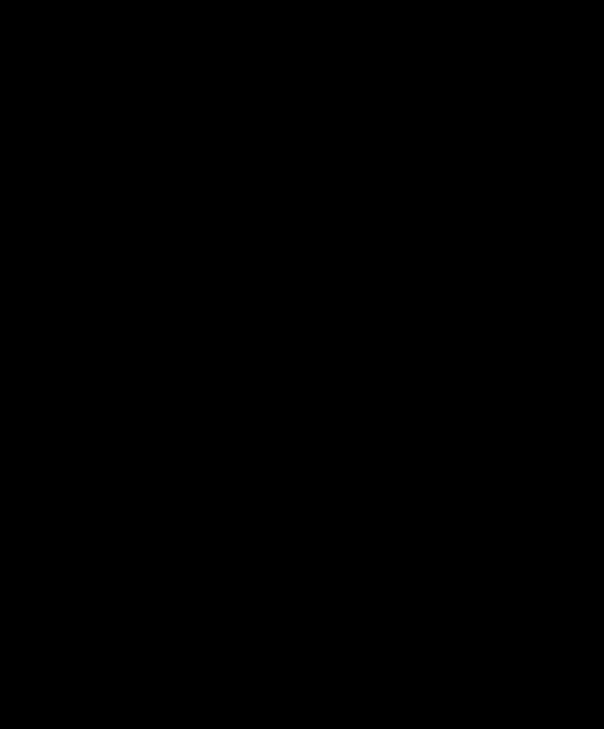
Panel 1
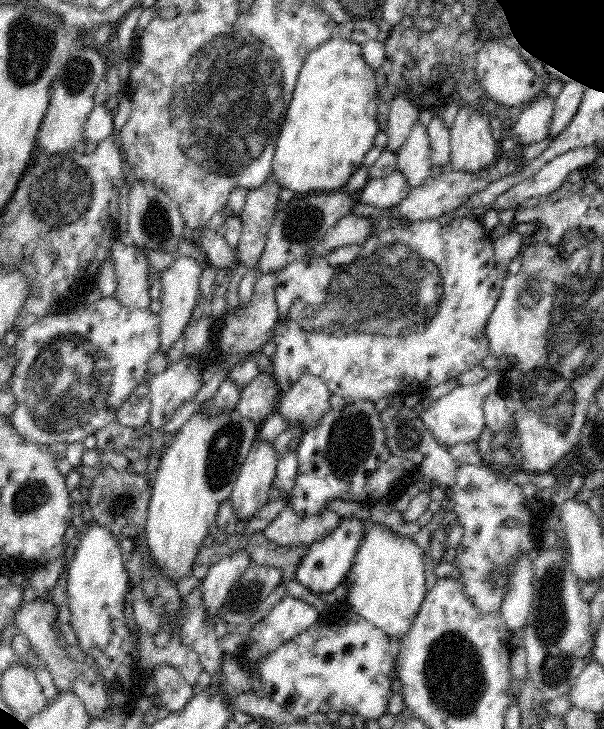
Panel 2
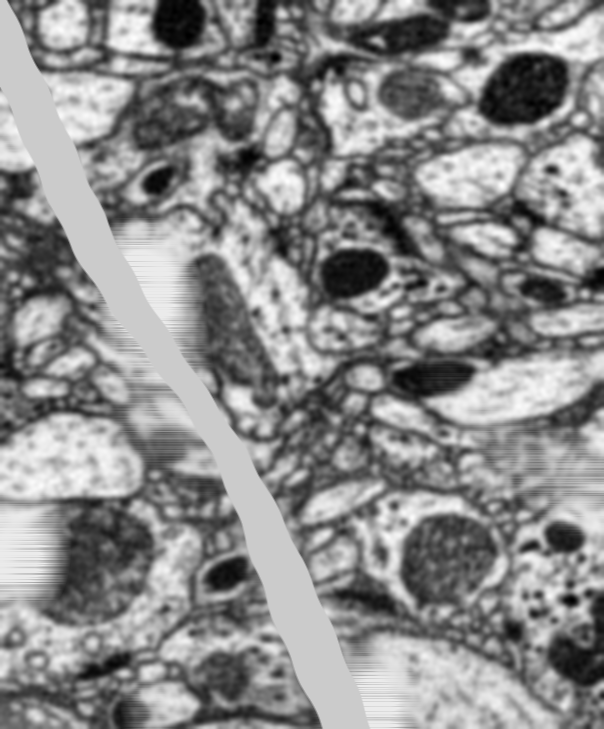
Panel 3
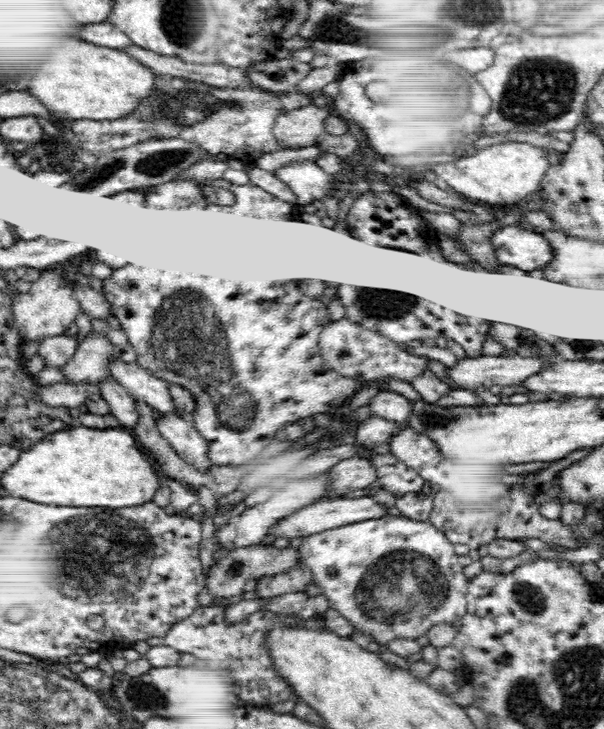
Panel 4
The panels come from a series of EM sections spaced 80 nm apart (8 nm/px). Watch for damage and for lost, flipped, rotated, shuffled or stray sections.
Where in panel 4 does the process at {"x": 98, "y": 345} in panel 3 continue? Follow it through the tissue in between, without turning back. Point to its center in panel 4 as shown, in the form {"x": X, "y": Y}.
{"x": 138, "y": 384}

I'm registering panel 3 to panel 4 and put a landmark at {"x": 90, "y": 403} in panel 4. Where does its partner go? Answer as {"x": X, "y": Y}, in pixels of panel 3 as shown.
{"x": 85, "y": 390}

